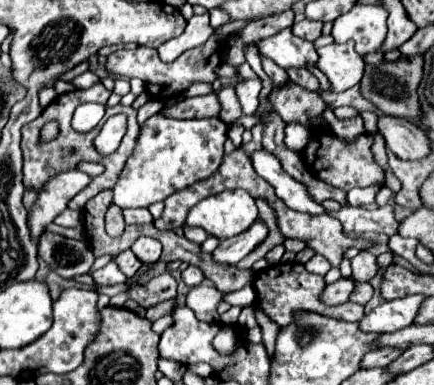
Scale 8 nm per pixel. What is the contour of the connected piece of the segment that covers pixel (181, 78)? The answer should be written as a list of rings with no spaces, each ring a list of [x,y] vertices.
[[[212,33],[212,37],[204,45],[184,51],[172,63],[162,63],[156,49],[150,49],[150,47],[136,47],[134,51],[116,51],[108,55],[108,71],[128,75],[128,77],[140,77],[146,81],[146,89],[152,93],[154,99],[168,99],[168,97],[174,97],[176,93],[186,91],[186,87],[194,81],[212,83],[218,77],[216,67],[220,65],[220,59],[222,59],[222,51],[220,51],[222,47],[224,45],[220,43],[218,35]]]

